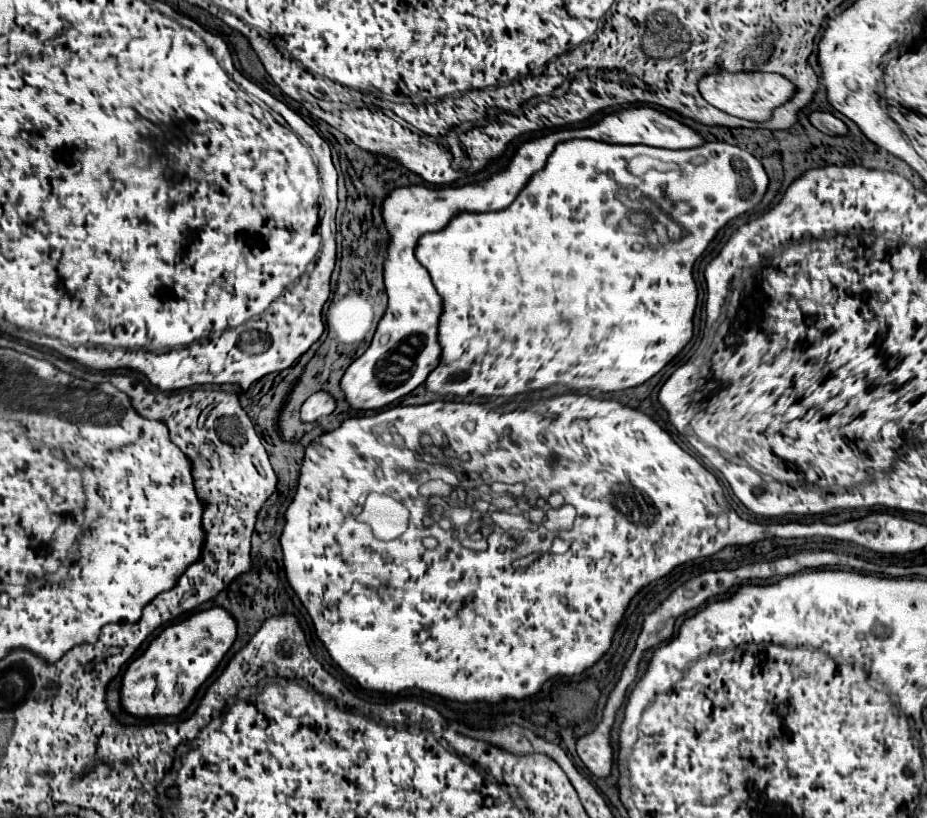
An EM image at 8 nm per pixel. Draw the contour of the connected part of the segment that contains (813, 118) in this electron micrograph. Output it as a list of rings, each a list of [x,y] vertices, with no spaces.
[[[811,112],[809,114],[809,122],[811,126],[815,126],[817,130],[821,130],[823,134],[831,134],[831,136],[841,136],[847,132],[847,126],[835,118],[829,112]]]

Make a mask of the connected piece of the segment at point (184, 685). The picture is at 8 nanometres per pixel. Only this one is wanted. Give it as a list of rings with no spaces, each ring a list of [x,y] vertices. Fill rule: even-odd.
[[[209,608],[191,614],[187,620],[167,626],[149,648],[135,658],[125,676],[121,704],[133,716],[177,716],[193,700],[197,688],[215,672],[231,644],[235,642],[235,620],[223,608]]]

